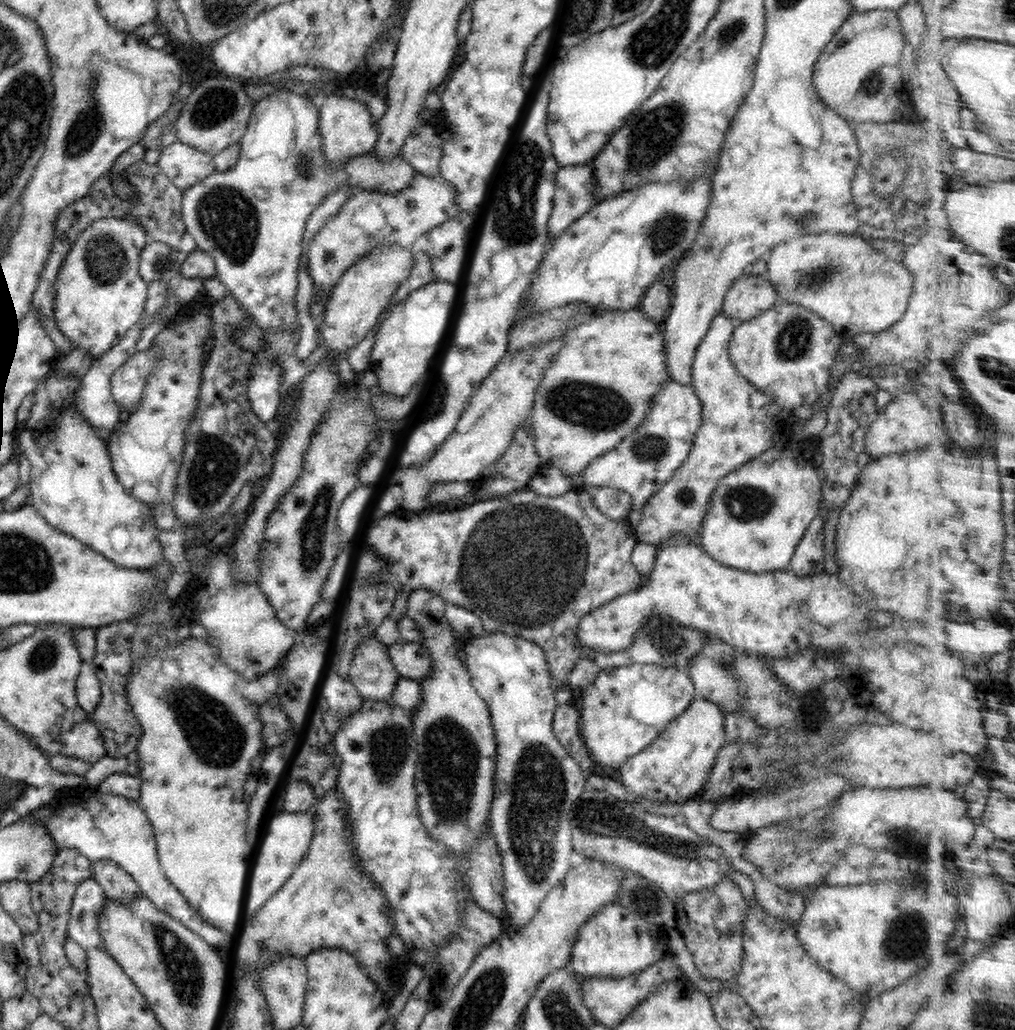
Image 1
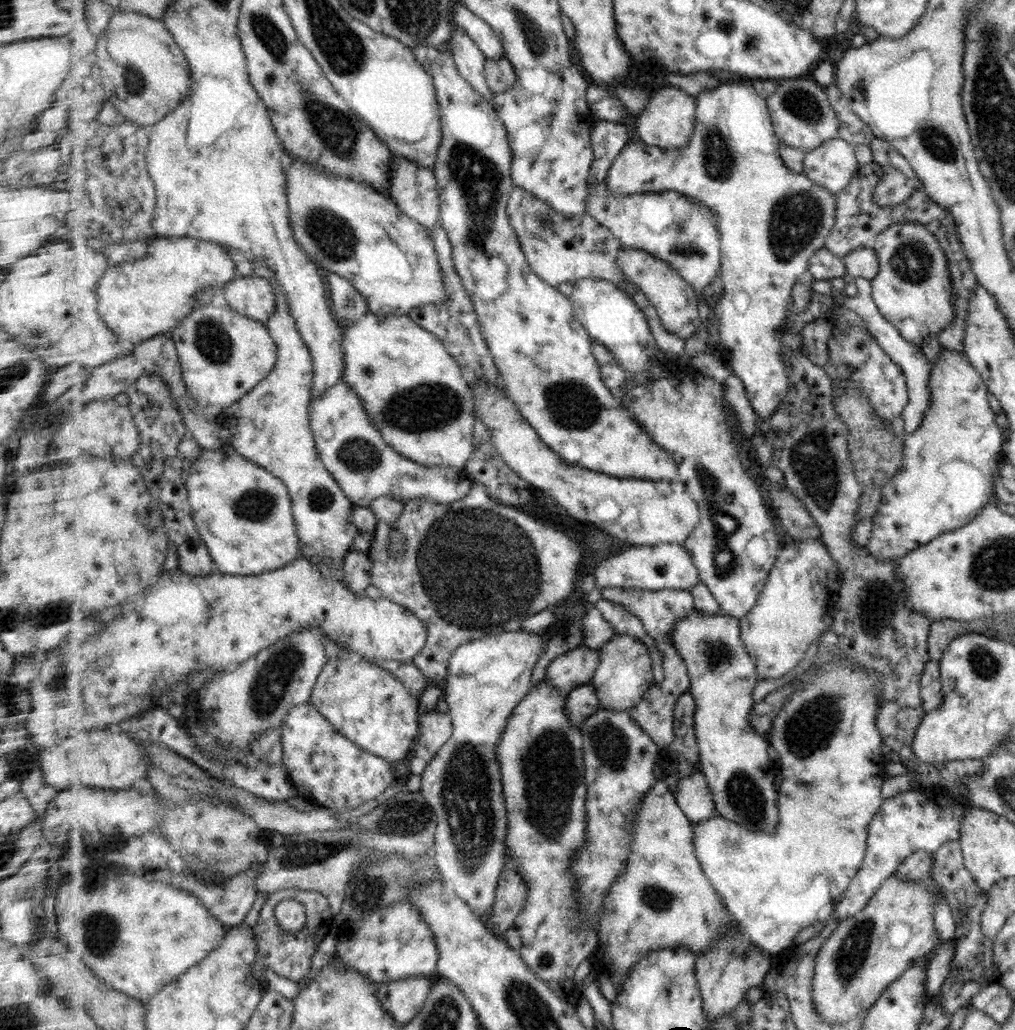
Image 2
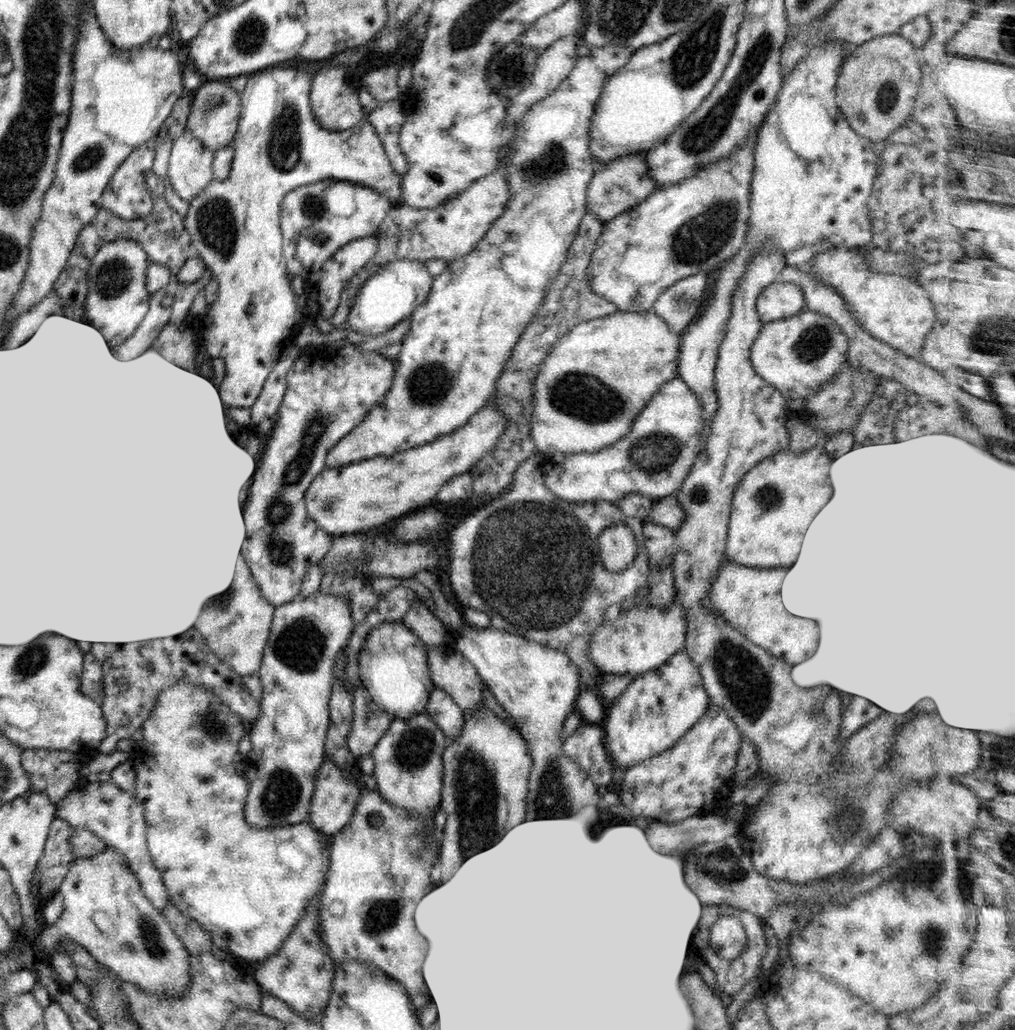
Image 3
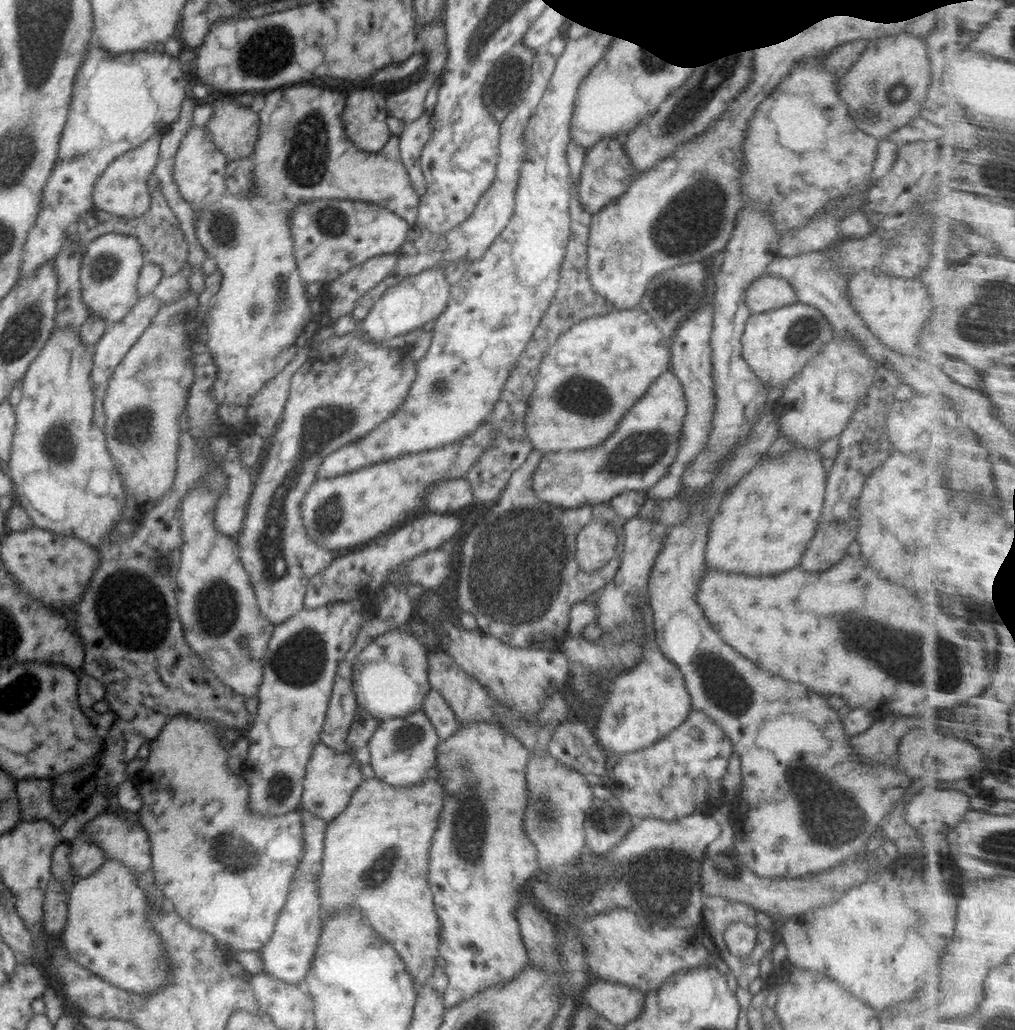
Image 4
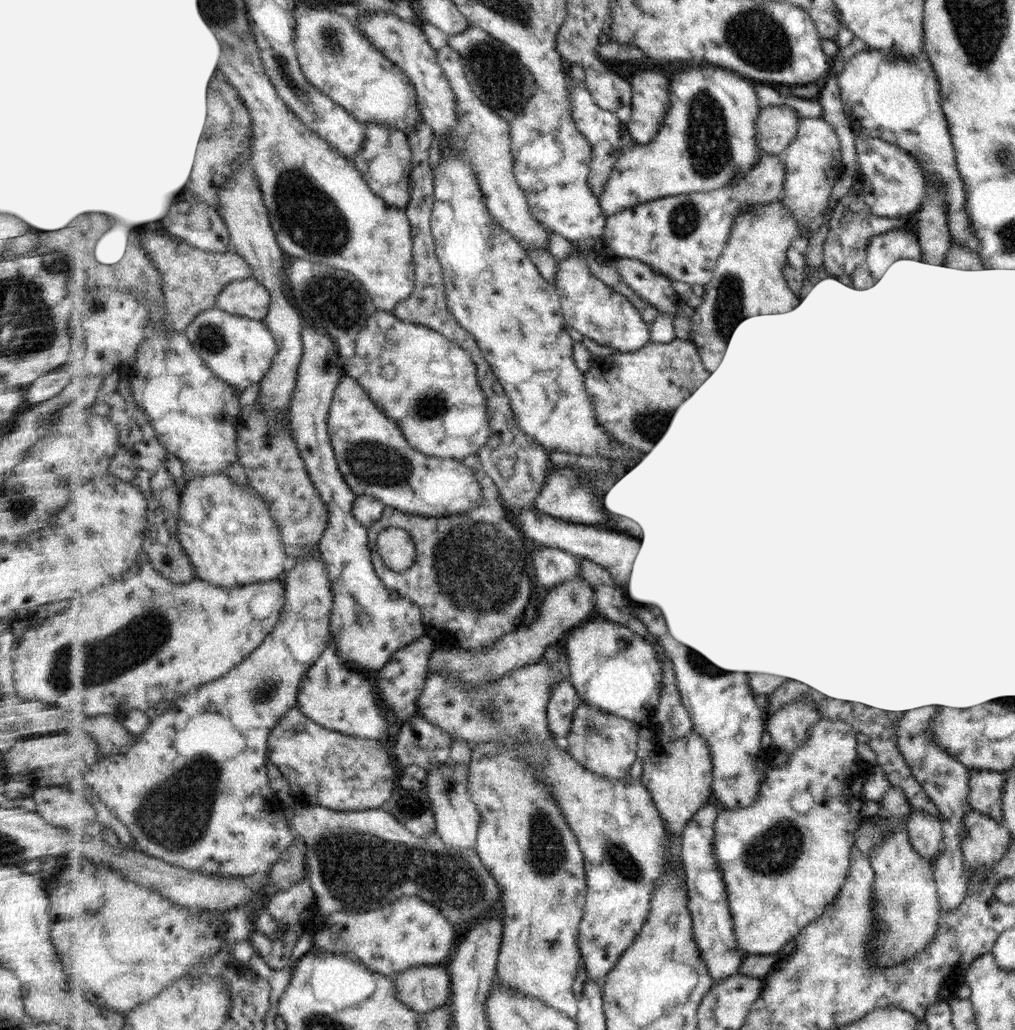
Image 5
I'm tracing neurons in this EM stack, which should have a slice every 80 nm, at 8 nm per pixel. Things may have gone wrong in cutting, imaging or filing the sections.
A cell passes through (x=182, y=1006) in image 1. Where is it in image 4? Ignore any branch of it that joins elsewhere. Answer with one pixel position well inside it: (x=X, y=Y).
(x=106, y=929)

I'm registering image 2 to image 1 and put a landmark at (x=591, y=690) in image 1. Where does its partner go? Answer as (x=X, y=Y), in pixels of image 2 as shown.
(x=414, y=693)

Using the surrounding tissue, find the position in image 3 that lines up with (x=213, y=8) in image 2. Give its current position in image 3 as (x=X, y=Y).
(x=809, y=26)

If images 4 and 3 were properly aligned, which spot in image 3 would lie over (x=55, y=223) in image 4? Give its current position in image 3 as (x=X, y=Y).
(x=66, y=233)

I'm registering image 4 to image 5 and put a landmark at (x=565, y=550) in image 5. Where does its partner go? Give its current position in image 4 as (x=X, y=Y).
(x=437, y=548)

